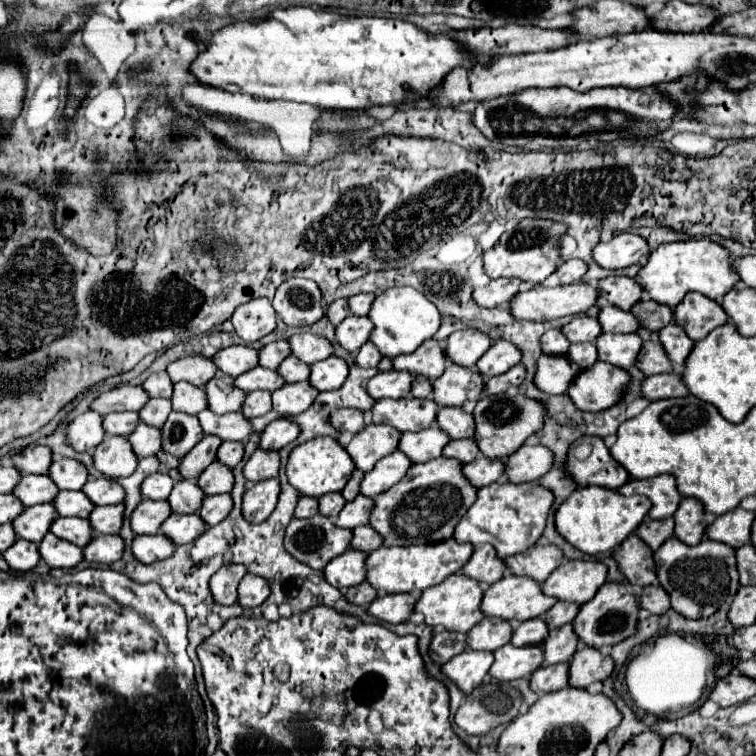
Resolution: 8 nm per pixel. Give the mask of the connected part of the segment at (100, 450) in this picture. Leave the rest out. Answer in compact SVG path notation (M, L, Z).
M104 436L104 440L96 446L94 454L94 468L102 472L106 478L124 478L136 470L138 458L134 456L128 438Z

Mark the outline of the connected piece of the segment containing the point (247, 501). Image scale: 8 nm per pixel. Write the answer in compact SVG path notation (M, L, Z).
M278 478L264 480L262 484L254 484L250 490L246 490L242 496L244 520L250 520L252 524L264 522L274 510L274 504L278 502L278 492L280 492Z

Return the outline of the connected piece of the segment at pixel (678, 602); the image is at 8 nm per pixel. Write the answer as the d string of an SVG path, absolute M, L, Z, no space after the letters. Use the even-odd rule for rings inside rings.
M670 538L654 552L654 562L658 582L670 596L670 608L686 618L706 618L714 614L720 604L738 590L734 550L726 548L726 544L714 544L704 538L698 546L686 546L678 538Z

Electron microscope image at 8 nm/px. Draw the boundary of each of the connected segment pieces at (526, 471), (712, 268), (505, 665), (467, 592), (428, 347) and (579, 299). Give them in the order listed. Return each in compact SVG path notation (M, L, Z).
M540 444L520 446L504 464L504 474L510 482L534 482L552 464L552 452Z
M692 238L686 242L662 244L654 252L650 252L648 262L636 274L636 282L644 288L650 300L666 304L670 308L674 308L678 300L682 300L682 296L692 290L720 302L722 296L730 292L732 286L738 282L738 276L734 276L734 270L730 268L728 256L730 254L726 248L710 242L708 238Z
M506 644L494 652L494 664L488 674L496 680L516 680L530 676L542 664L542 648L540 646L522 646L514 648Z
M460 572L448 576L446 582L426 588L420 598L416 600L414 612L424 614L424 624L426 626L444 626L450 632L462 632L466 634L472 626L476 626L484 616L478 612L478 604L482 600L482 588L478 582L474 582L468 576L462 576Z
M434 338L420 344L414 352L396 356L392 360L392 368L398 372L410 372L412 376L426 376L428 380L436 380L446 366L446 356L442 356L442 344Z
M570 284L544 288L534 286L518 292L510 300L510 314L514 320L556 320L586 312L598 298L598 288L588 284Z

